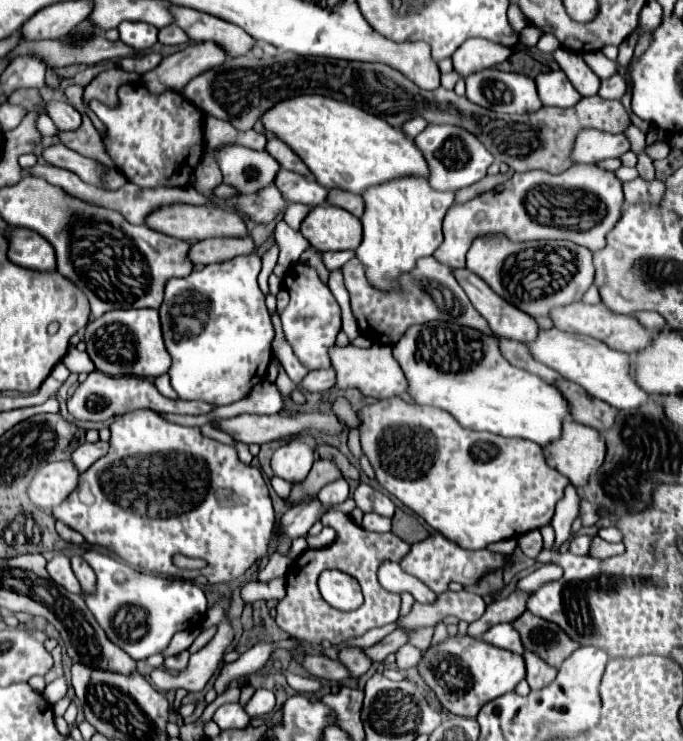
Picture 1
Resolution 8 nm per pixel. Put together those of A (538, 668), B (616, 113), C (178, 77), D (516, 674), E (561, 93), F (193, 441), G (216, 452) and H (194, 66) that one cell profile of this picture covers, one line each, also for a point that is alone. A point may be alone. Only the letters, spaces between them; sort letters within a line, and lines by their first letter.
A
B
C H
D
E
F G

